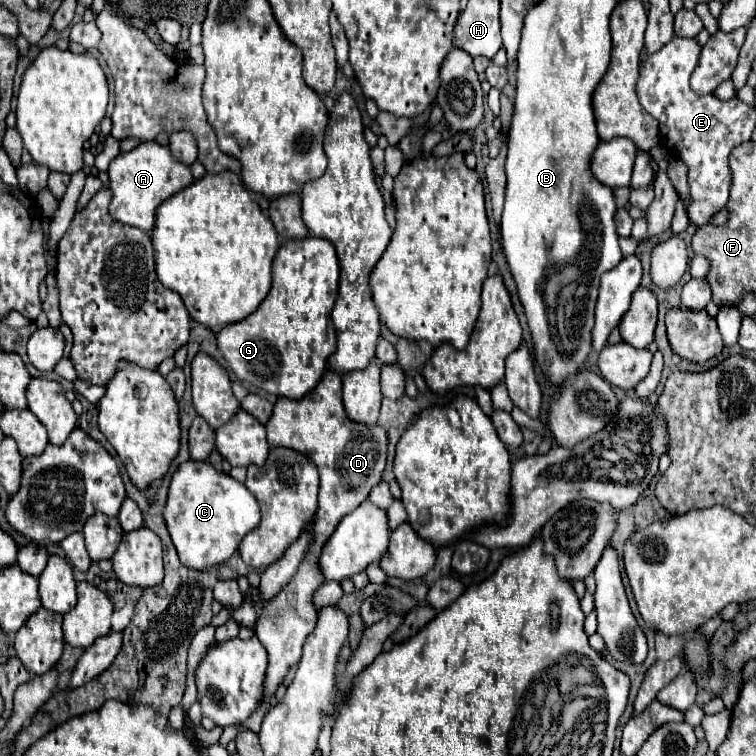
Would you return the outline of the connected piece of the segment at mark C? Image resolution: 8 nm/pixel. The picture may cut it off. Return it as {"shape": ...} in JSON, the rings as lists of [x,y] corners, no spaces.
{"shape":[[[186,461],[172,477],[164,519],[182,565],[206,569],[226,563],[240,541],[260,525],[260,507],[244,483],[214,469],[208,461]]]}

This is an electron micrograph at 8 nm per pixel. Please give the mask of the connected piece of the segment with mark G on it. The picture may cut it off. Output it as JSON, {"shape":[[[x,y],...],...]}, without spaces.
{"shape":[[[292,239],[278,249],[274,259],[272,289],[262,301],[262,305],[246,319],[222,327],[222,331],[216,335],[220,353],[230,363],[234,375],[240,381],[252,383],[262,391],[288,399],[302,399],[306,393],[310,393],[310,389],[314,389],[314,385],[318,385],[328,367],[328,357],[336,349],[336,334],[330,321],[330,313],[338,295],[338,275],[338,257],[334,245],[326,239]]]}

